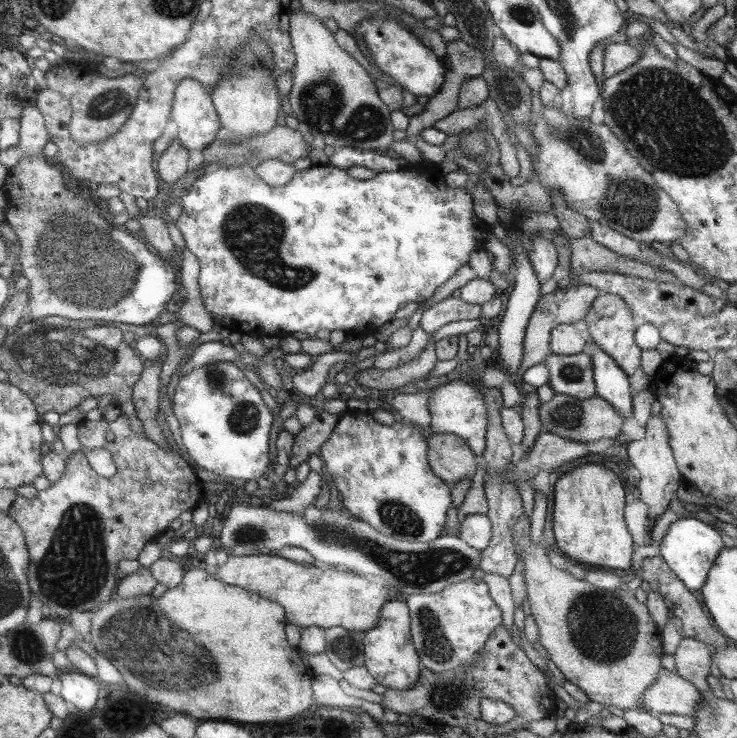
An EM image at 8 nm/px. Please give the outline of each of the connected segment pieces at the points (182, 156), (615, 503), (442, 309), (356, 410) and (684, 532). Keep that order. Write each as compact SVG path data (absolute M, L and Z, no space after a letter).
M175 137L159 156L158 175L166 184L166 188L177 182L187 169L187 149Z
M585 463L563 473L554 486L552 531L559 549L581 565L629 568L631 536L623 520L625 502L619 478L603 465Z
M446 297L423 309L418 327L430 335L439 327L455 320L473 320L480 317L480 306L470 305L457 297Z
M351 406L339 418L331 437L319 447L320 460L325 464L331 482L341 495L347 514L366 522L379 534L409 542L435 540L445 524L445 510L452 506L449 488L431 470L427 458L427 442L420 428L410 424L377 424L359 406Z
M694 516L681 517L669 523L659 542L659 557L689 590L699 590L705 584L707 574L721 552L719 534L711 525L699 521Z

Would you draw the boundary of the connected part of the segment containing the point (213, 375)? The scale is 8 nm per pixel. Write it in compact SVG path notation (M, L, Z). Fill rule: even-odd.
M218 361L183 374L175 386L172 403L171 410L179 423L183 446L198 468L245 481L255 481L265 472L273 418L257 388L243 378L241 368Z

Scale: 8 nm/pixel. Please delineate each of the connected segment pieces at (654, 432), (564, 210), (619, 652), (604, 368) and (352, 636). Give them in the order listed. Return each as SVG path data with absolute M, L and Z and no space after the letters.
M651 416L647 420L645 436L641 440L626 440L621 451L631 462L637 473L636 489L639 492L639 500L647 507L648 524L657 519L661 512L665 512L667 502L673 499L673 492L677 491L681 476L675 470L672 450L669 450L669 432L666 424L658 416Z
M557 191L548 192L552 214L554 214L558 220L559 228L564 232L567 239L579 238L583 235L590 236L590 225L583 215L580 215L578 211L574 211L567 206L562 194Z
M523 513L514 524L512 537L517 560L523 561L526 598L530 615L537 625L538 644L547 651L549 660L560 670L564 680L577 686L588 701L597 702L604 711L607 706L621 710L639 707L643 693L657 681L659 660L664 654L661 650L662 640L659 640L659 632L646 606L633 598L633 592L625 583L612 591L603 590L584 580L575 580L567 571L553 567L547 559L547 552L530 542L530 523Z
M589 342L591 363L593 364L595 395L614 406L619 416L625 420L632 414L632 397L628 377L605 351Z
M346 630L343 636L326 644L324 653L341 672L364 664L364 631Z

